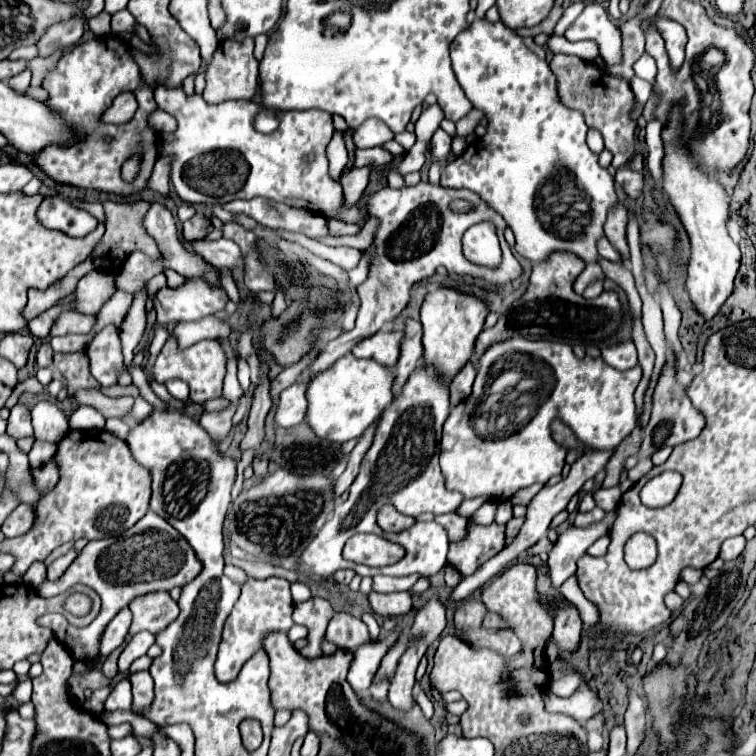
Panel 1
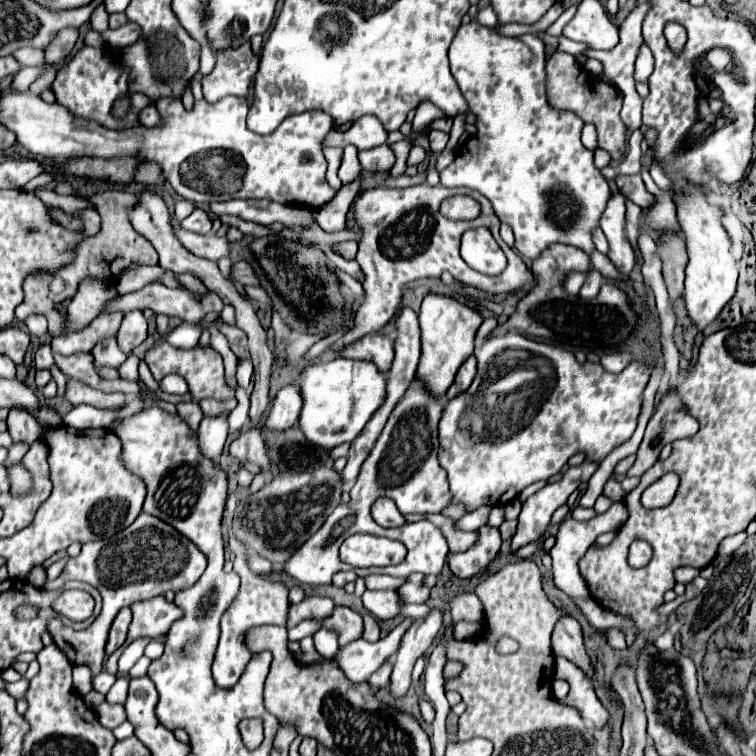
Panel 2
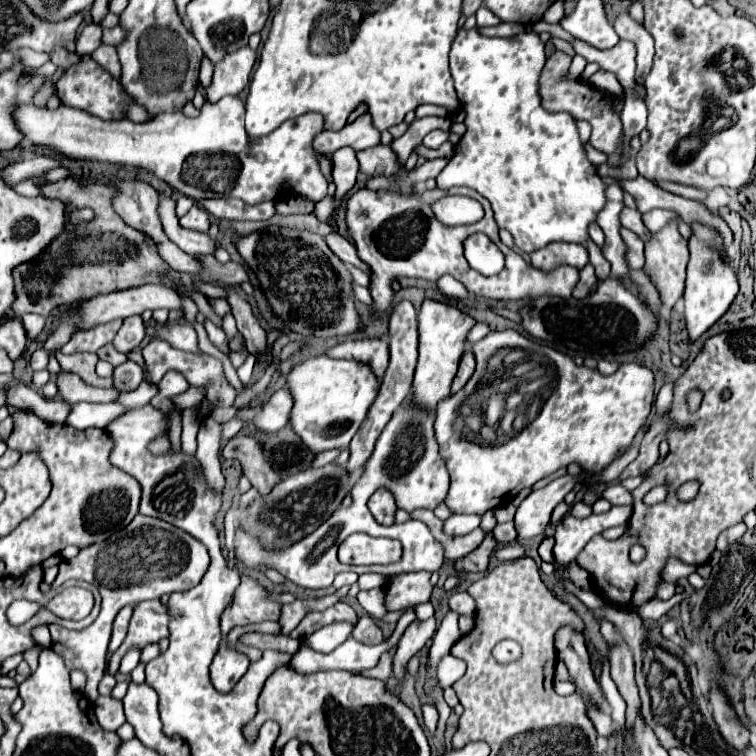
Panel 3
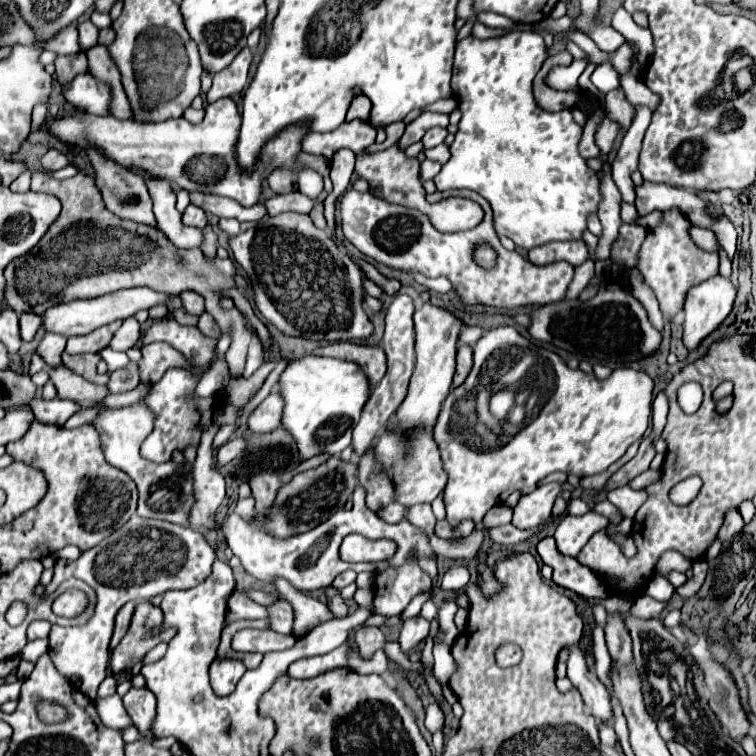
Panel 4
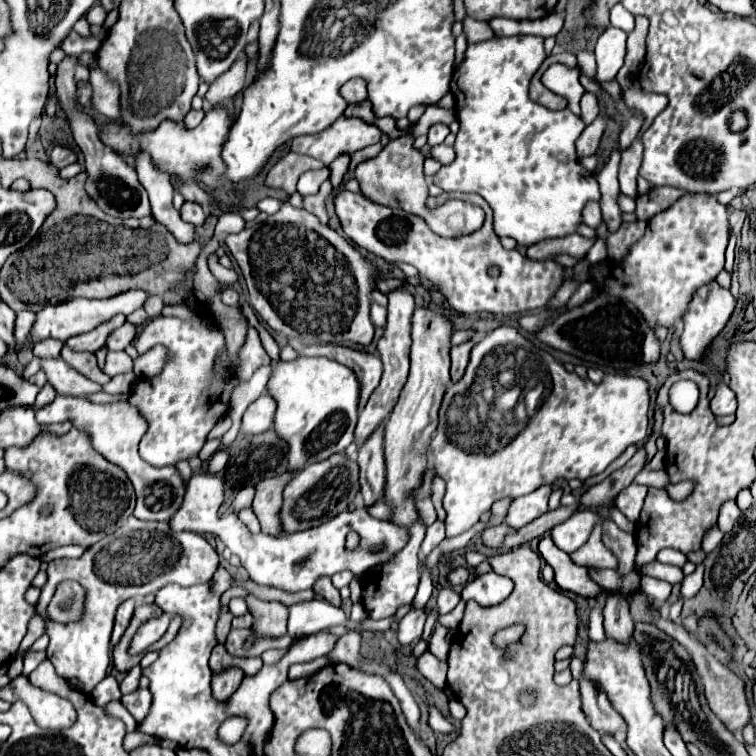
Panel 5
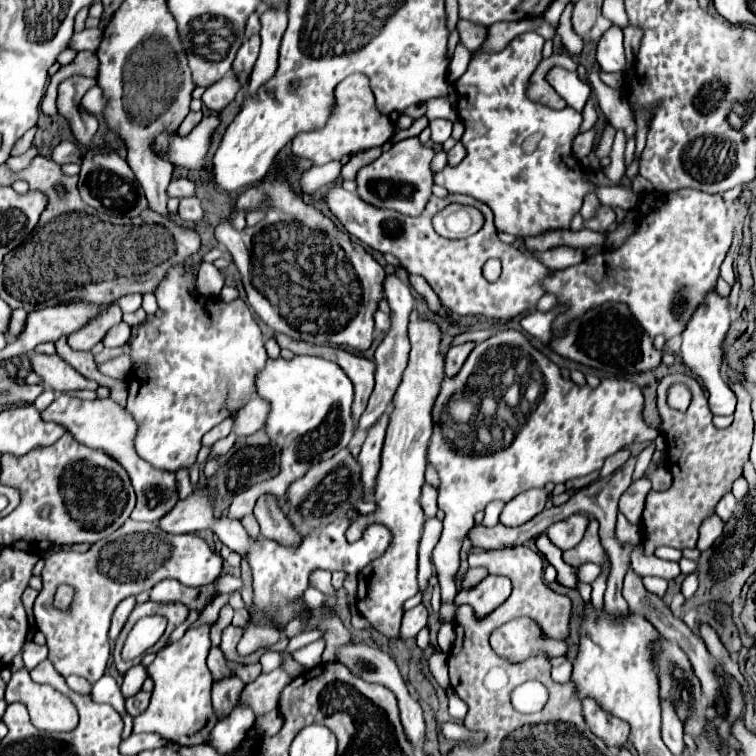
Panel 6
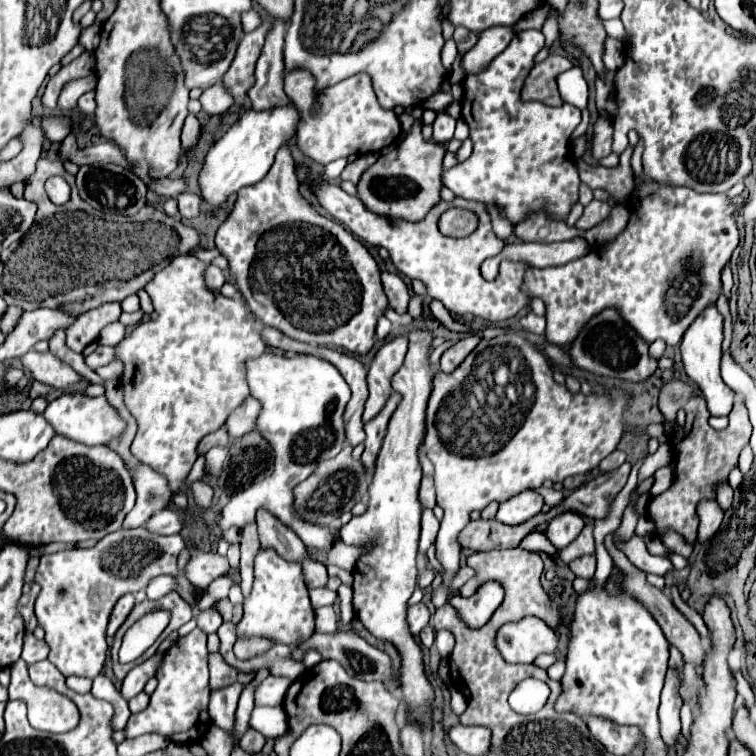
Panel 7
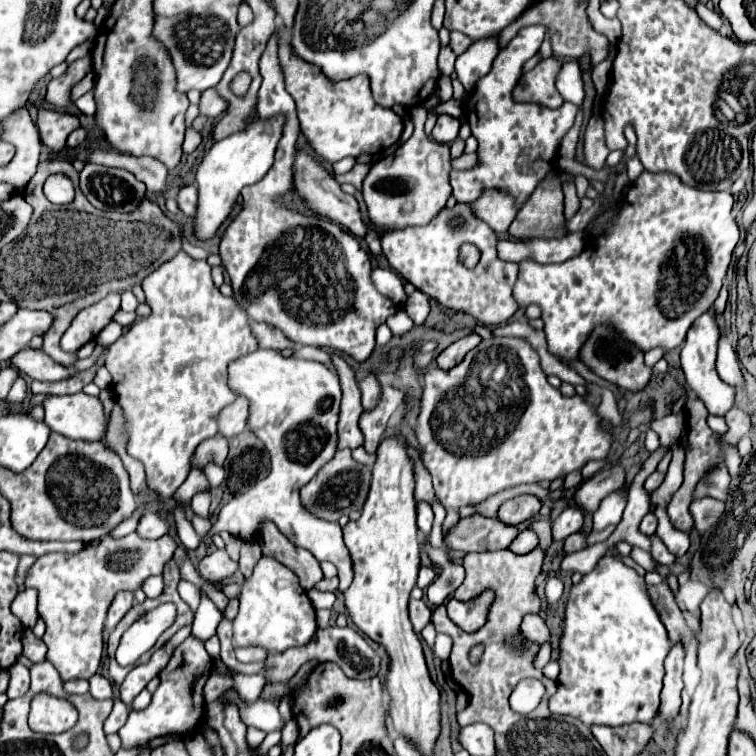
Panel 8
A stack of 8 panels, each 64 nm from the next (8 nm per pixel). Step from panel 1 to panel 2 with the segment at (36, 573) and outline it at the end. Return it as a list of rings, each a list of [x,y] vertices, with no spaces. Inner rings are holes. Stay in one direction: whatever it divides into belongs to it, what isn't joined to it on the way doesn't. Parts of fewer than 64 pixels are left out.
[[[43,566],[34,567],[26,577],[26,581],[40,588],[46,582],[46,571]]]

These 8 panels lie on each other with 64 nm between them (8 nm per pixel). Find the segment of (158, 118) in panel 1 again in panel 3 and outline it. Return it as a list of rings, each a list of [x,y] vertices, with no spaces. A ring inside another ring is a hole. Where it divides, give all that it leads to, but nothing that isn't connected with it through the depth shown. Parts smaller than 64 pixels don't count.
[[[132,106],[132,108],[128,108],[126,116],[128,116],[130,120],[134,120],[134,122],[146,122],[146,120],[152,118],[150,112],[148,112],[146,108],[140,108],[140,106]]]

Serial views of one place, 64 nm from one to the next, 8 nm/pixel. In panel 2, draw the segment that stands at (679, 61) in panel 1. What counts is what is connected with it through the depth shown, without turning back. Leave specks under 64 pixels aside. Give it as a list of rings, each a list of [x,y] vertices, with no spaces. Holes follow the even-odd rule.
[[[668,22],[668,24],[664,26],[664,36],[666,36],[666,40],[668,40],[670,50],[672,50],[674,54],[680,54],[682,48],[684,48],[684,44],[686,44],[686,30],[684,30],[684,26]]]

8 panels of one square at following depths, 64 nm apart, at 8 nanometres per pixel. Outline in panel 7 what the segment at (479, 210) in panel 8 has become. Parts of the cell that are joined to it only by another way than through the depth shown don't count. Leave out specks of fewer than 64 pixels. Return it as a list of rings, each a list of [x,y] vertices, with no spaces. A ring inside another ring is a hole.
[[[492,212],[492,226],[494,226],[494,232],[500,240],[508,240],[514,234],[512,226],[506,220],[500,220],[500,216],[496,212]]]

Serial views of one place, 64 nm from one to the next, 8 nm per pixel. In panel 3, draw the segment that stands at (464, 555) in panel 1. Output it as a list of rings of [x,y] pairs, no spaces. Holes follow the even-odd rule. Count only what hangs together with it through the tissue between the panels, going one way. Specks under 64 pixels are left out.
[[[488,532],[484,542],[476,550],[472,550],[466,556],[462,556],[460,560],[454,560],[454,570],[458,574],[464,574],[464,572],[484,572],[488,568],[490,556],[494,554],[496,546],[498,546],[498,542],[496,542],[494,534]]]

